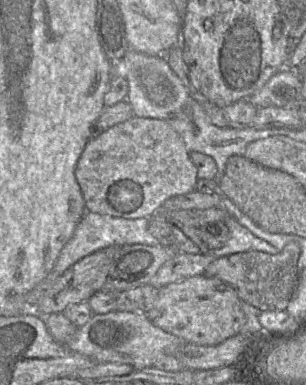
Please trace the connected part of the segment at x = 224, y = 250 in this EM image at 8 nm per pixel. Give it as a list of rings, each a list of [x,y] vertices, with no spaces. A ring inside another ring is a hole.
[[[227,216],[225,223],[230,230],[226,244],[218,249],[209,249],[208,255],[215,258],[245,251],[261,251],[268,254],[278,254],[279,250],[267,241],[255,236],[250,230],[241,225],[234,217]]]

